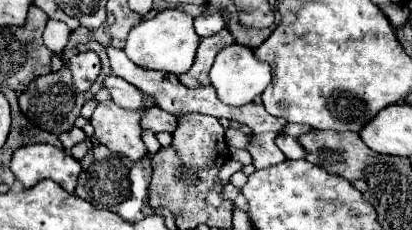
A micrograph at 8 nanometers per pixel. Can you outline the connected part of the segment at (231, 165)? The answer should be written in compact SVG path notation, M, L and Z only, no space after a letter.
M234 159L226 161L226 165L224 165L224 167L222 167L222 171L220 171L220 179L222 179L222 183L224 183L224 181L228 181L234 173L242 171L242 169L243 164L235 161Z

